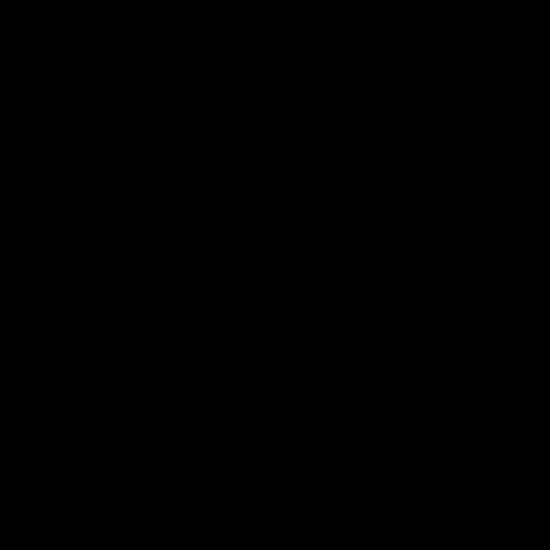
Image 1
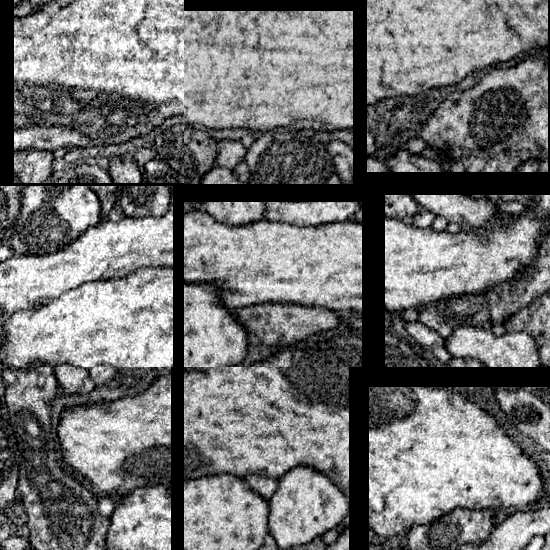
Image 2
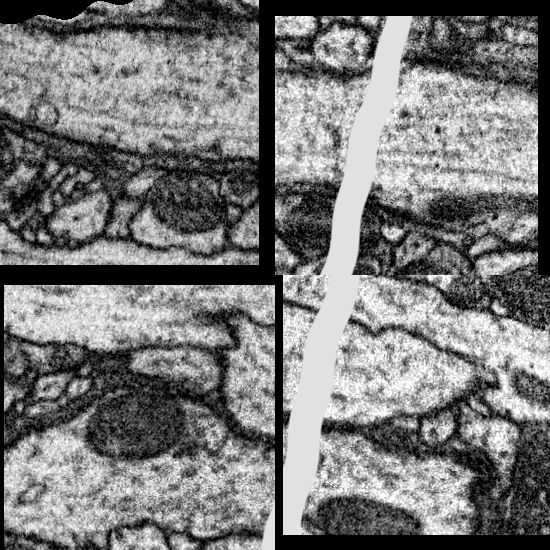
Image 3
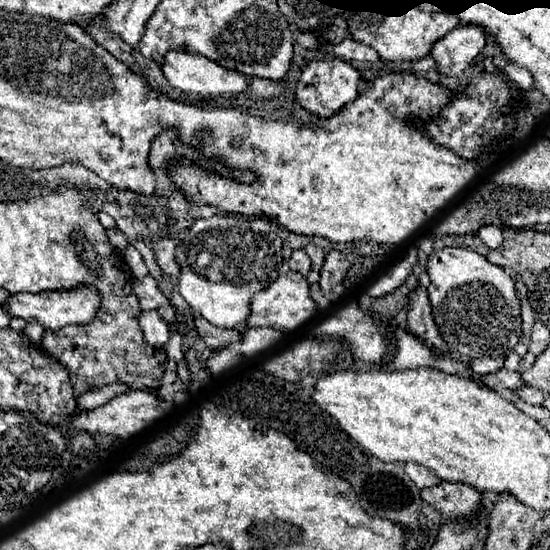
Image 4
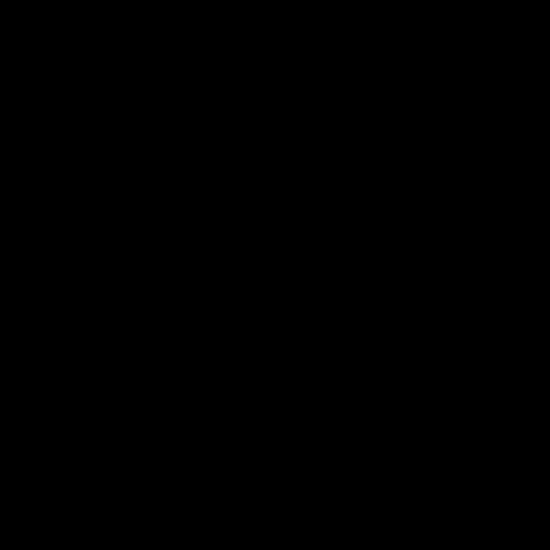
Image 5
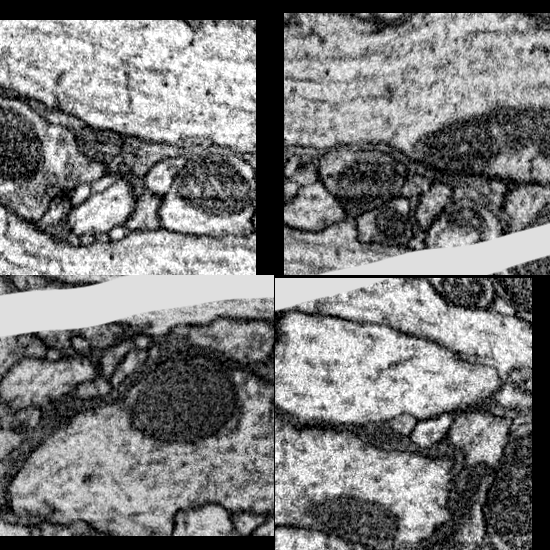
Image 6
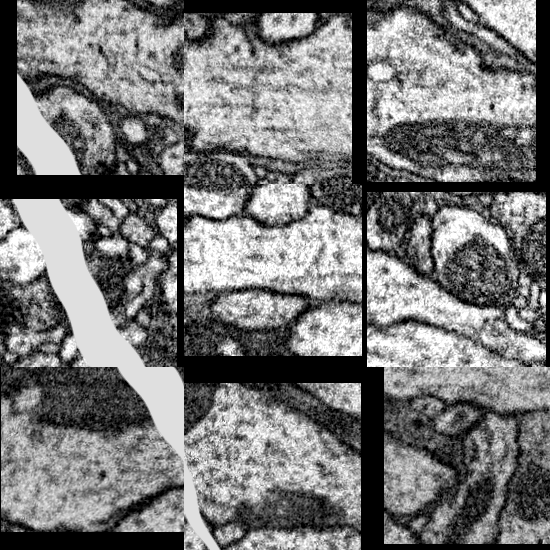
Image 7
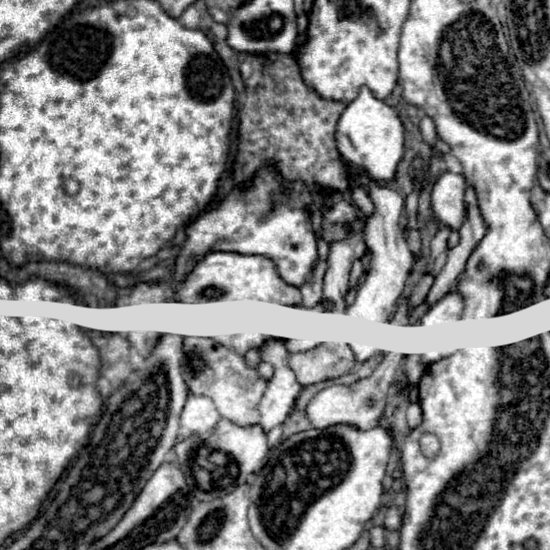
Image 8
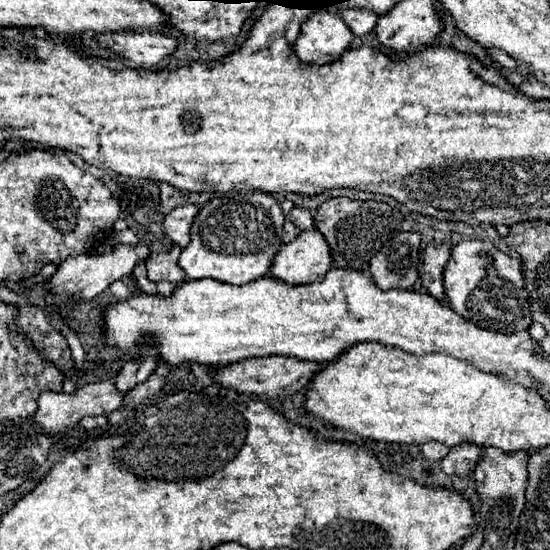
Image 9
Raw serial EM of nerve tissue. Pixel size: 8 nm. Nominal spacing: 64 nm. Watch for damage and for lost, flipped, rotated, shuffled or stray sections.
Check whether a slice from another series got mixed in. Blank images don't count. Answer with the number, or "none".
8

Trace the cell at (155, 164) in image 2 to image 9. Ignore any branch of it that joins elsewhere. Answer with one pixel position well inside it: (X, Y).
(396, 266)

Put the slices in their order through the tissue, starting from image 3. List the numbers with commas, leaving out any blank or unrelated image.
3, 6, 2, 9, 7, 4

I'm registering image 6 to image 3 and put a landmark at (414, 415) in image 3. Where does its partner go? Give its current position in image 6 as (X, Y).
(408, 412)

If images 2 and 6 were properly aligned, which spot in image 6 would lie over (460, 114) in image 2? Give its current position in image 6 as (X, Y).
(53, 149)

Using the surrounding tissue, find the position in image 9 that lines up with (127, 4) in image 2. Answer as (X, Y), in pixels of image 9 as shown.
(436, 79)

